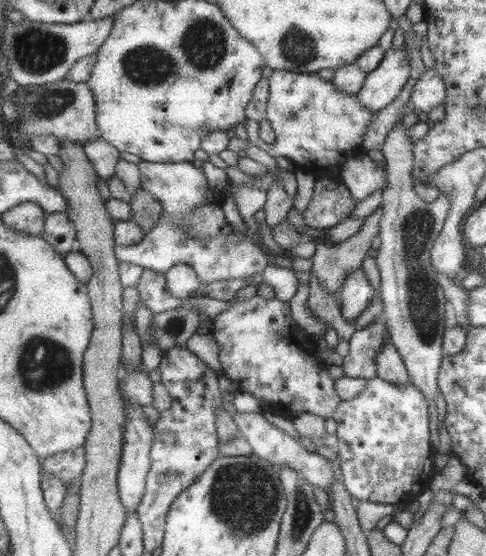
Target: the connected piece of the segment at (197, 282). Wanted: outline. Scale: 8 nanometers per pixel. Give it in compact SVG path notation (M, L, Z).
M178 263L167 273L168 290L178 299L191 302L203 292L204 283L198 277L194 267L188 263Z

